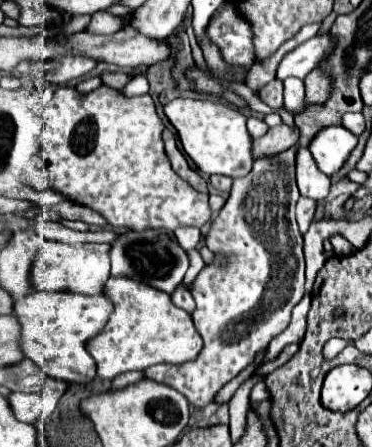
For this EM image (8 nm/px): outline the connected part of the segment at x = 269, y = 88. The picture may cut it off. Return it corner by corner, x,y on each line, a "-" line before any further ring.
275,79
271,81
269,85
265,85
261,91
259,91
259,97
263,103
267,103
269,107
277,109
283,105
283,81

